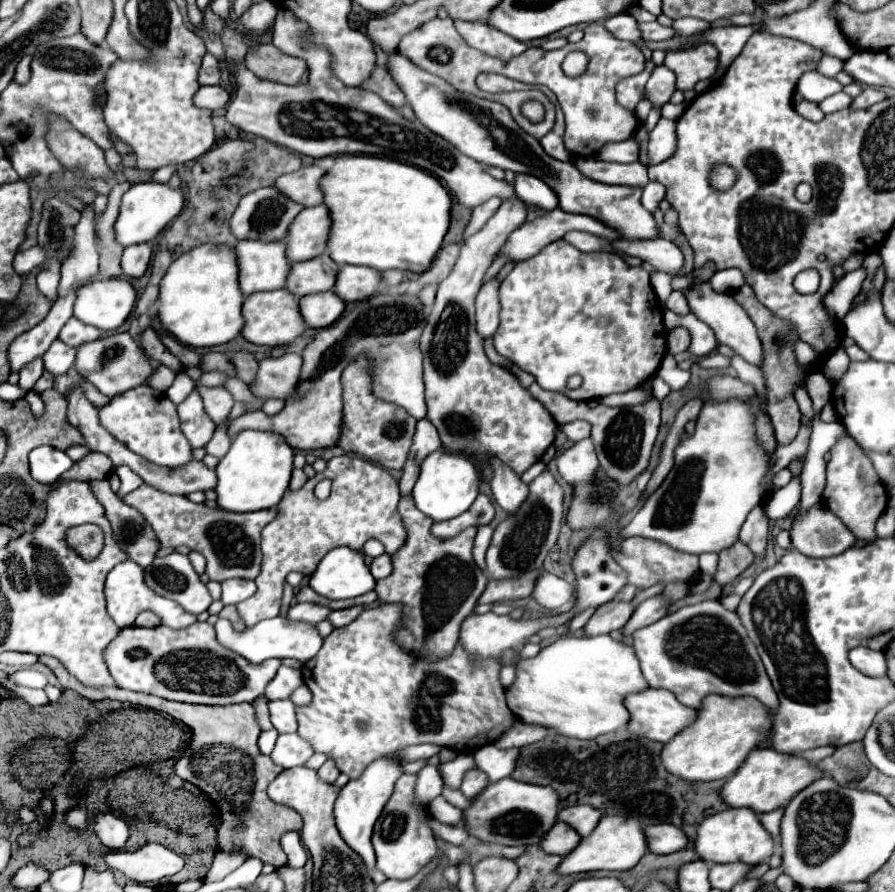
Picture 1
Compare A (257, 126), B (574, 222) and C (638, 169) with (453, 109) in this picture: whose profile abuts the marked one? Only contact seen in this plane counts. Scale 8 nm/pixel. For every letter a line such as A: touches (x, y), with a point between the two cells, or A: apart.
A: touches (449, 142)
B: touches (592, 217)
C: touches (601, 181)

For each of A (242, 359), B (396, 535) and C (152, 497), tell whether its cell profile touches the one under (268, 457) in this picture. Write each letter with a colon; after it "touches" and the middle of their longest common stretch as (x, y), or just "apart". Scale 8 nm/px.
A: apart
B: touches (282, 498)
C: touches (245, 511)

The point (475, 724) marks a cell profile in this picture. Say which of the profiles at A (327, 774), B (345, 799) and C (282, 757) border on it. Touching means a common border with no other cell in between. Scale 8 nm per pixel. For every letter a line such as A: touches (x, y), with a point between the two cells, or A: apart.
A: touches (335, 764)
B: touches (369, 763)
C: touches (305, 740)

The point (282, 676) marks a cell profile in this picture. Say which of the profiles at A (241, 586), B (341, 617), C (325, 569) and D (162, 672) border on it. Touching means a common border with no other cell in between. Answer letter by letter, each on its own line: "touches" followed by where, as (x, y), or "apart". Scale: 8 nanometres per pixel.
A: apart
B: apart
C: apart
D: touches (271, 679)

